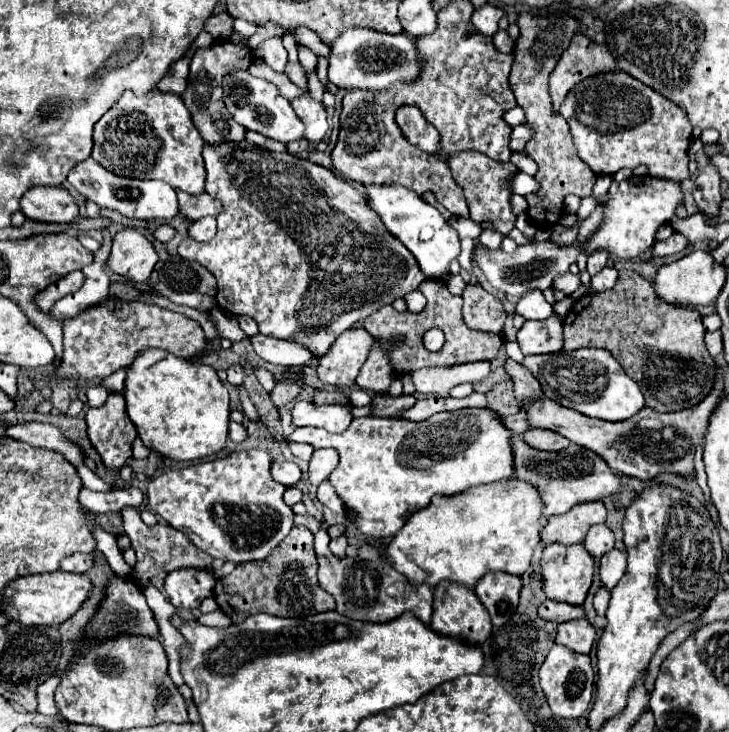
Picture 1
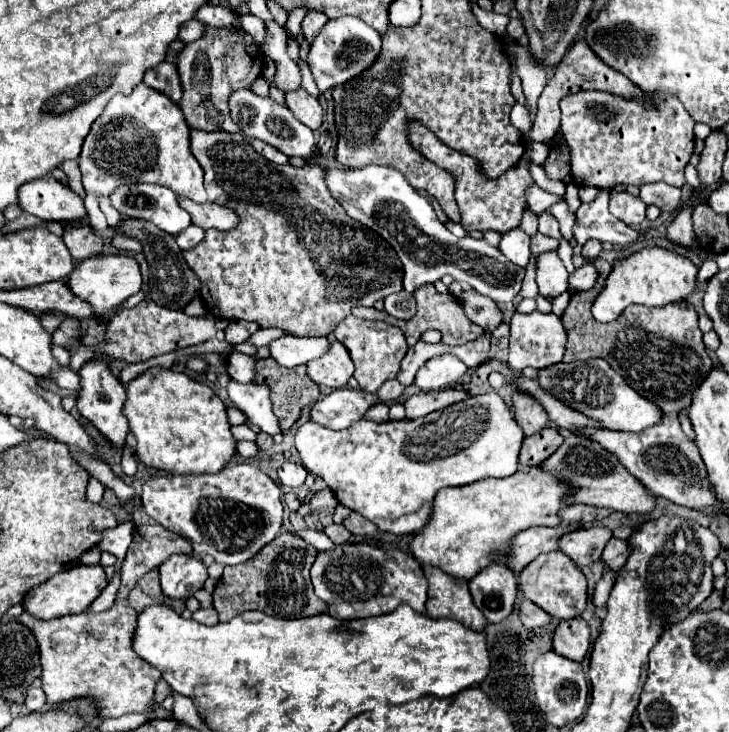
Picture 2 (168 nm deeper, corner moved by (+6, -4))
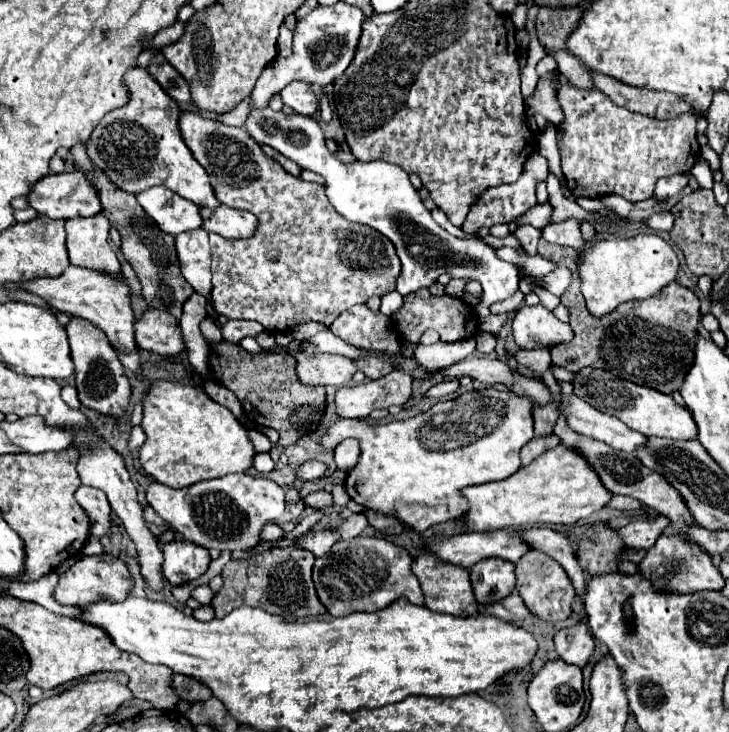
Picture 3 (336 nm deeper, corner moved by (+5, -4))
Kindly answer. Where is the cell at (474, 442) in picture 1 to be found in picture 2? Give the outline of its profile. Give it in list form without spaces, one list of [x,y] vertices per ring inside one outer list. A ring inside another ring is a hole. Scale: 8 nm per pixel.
[[[487,392],[481,396],[469,396],[461,402],[455,402],[443,410],[431,412],[423,418],[415,420],[389,420],[389,422],[371,422],[359,420],[345,430],[327,430],[317,422],[307,422],[299,428],[295,436],[295,446],[301,454],[303,466],[311,472],[317,472],[329,488],[335,492],[337,500],[359,512],[373,524],[377,524],[383,532],[391,534],[417,534],[431,516],[433,498],[445,486],[463,486],[489,476],[505,478],[517,472],[517,456],[525,434],[521,426],[515,422],[511,408],[503,402],[503,398],[495,392]]]

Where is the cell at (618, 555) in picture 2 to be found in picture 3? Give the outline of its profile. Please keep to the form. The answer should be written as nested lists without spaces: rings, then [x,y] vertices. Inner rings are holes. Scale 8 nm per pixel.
[[[658,516],[656,520],[636,520],[616,530],[616,534],[628,550],[648,550],[656,542],[656,538],[668,528],[668,524],[670,522],[664,516]]]

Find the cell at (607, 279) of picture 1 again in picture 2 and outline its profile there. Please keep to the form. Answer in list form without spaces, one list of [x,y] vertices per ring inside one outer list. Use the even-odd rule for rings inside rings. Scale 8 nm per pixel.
[[[593,264],[577,268],[571,276],[569,276],[569,292],[571,290],[591,290],[593,284],[597,280],[597,270]]]

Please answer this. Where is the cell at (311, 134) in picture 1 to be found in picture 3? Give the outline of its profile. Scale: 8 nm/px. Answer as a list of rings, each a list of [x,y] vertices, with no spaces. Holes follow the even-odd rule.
[[[292,82],[280,92],[280,96],[286,106],[290,106],[296,114],[302,114],[302,116],[312,118],[320,108],[320,102],[308,82]]]

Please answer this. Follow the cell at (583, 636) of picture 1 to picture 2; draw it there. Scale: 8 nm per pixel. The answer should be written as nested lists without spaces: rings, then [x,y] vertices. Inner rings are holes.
[[[583,618],[559,622],[553,634],[553,650],[575,662],[581,662],[585,658],[589,644],[591,644],[589,626]]]

